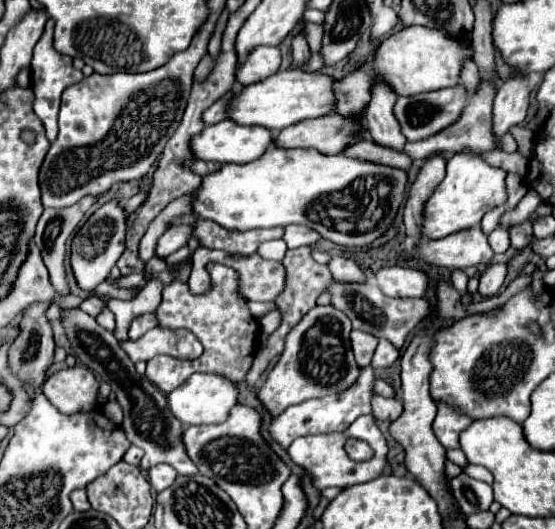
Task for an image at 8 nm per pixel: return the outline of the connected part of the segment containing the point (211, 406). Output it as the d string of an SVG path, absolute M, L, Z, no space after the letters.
M192 374L180 388L168 394L170 410L182 424L220 424L228 420L230 408L238 404L238 386L236 382L220 376L220 374Z

